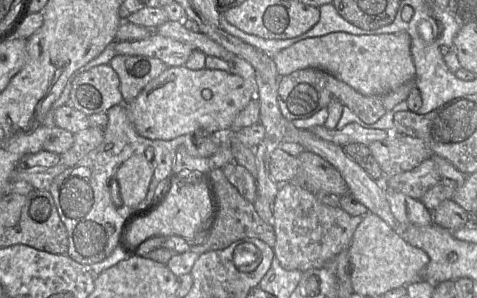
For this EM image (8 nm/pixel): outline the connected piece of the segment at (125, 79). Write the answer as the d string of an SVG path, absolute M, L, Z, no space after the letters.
M117 54L109 65L119 76L124 103L132 102L150 81L168 68L162 60L142 55Z

